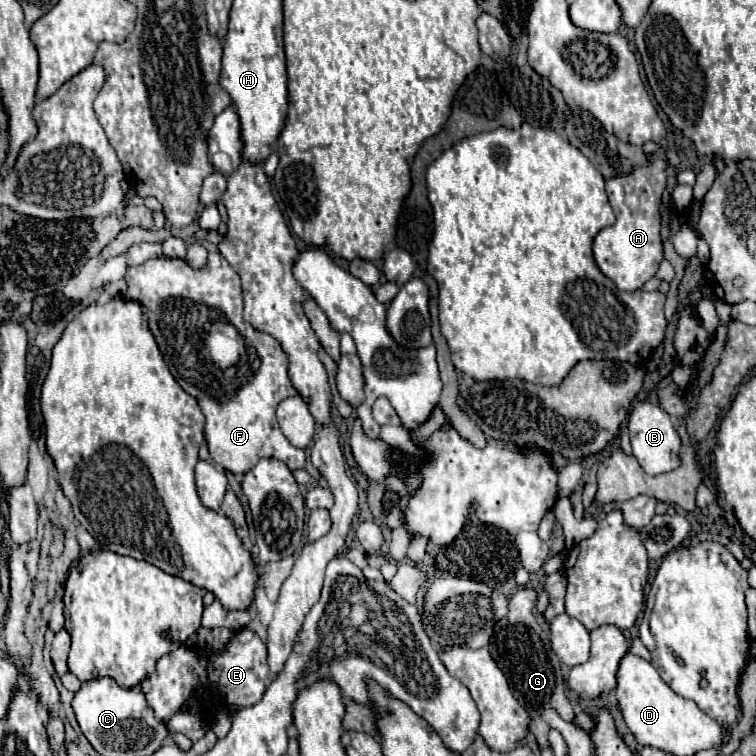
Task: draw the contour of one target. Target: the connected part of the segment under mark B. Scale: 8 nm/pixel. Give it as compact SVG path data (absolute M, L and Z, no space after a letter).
M642 402L638 404L628 418L628 430L630 430L630 442L634 458L640 462L646 474L666 474L676 470L680 466L680 436L676 432L676 426L672 424L672 418L668 412L664 412L658 404Z

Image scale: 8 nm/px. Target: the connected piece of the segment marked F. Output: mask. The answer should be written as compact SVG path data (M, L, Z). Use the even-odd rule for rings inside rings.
M210 252L208 264L202 270L192 270L182 258L152 258L142 266L130 266L126 282L126 298L144 306L148 326L172 376L184 392L198 400L202 414L206 416L204 438L212 460L232 474L246 474L260 458L272 456L282 460L290 470L302 470L306 464L304 450L294 448L288 442L274 416L276 406L284 398L298 394L288 380L288 358L270 334L252 328L242 318L240 278L222 254ZM218 316L236 326L248 344L244 344L236 368L220 370L202 354L204 338Z

